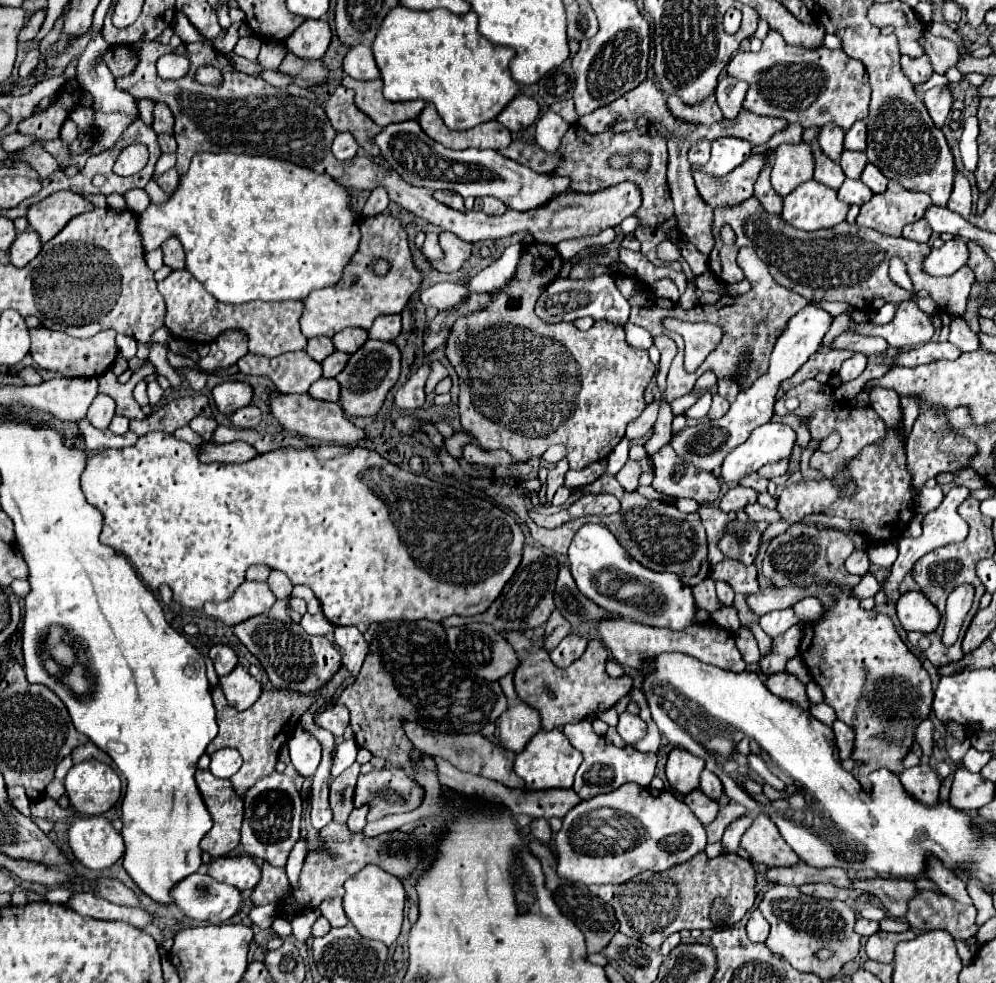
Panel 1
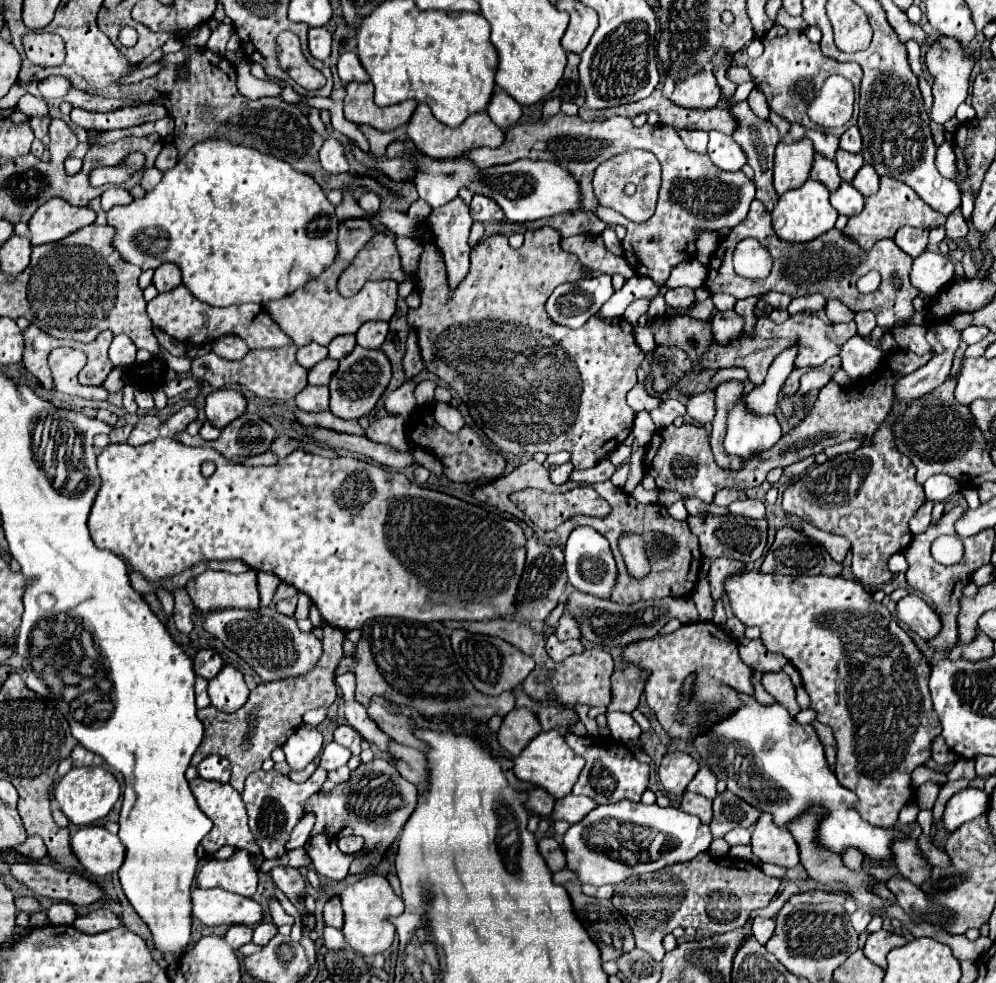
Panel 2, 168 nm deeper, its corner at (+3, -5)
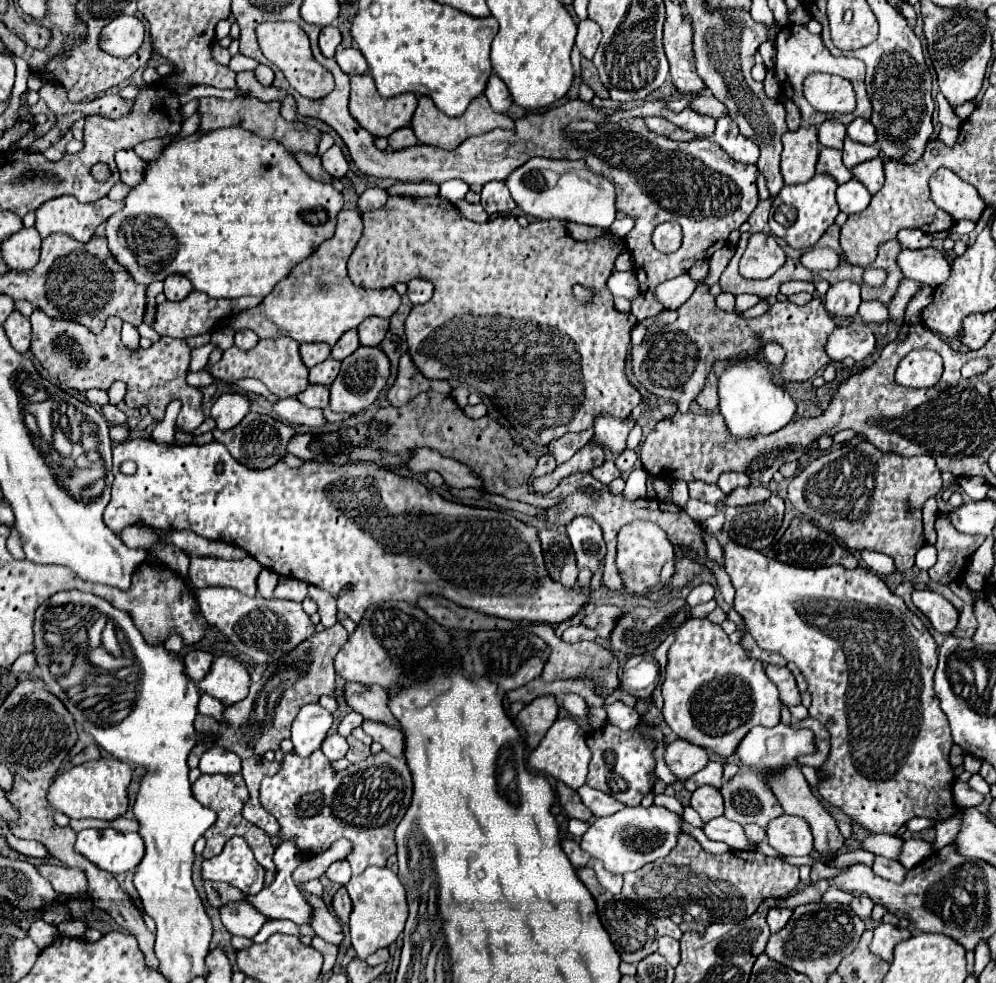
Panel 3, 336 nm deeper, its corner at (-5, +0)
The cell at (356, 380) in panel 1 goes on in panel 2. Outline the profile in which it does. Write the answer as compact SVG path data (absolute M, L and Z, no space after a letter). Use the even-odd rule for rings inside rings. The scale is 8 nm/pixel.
M356 346L352 354L340 360L340 368L332 376L330 382L330 412L344 420L356 420L366 416L378 398L384 394L386 386L390 382L390 362L380 350L366 350L362 346Z

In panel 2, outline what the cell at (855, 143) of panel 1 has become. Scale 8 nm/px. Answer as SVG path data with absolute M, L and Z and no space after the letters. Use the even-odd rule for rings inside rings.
M856 126L848 128L842 136L840 136L840 148L846 152L860 152L862 150L862 138Z

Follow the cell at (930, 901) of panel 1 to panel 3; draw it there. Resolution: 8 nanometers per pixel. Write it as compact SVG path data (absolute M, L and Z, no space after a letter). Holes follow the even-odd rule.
M876 857L872 869L876 869L876 875L880 875L888 881L894 881L894 883L904 883L906 873L908 873L908 869L900 861L886 859L886 857Z

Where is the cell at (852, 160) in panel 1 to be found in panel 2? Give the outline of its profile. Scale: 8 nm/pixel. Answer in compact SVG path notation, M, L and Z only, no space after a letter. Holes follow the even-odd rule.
M838 150L834 162L836 162L836 166L838 166L838 172L840 172L842 180L850 182L850 180L856 176L856 172L862 168L864 158L862 158L862 154L848 154L848 152L844 152L844 150Z

